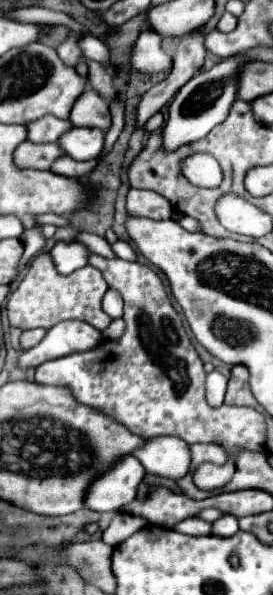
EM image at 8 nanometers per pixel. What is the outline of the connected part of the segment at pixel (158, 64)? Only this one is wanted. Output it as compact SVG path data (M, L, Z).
M149 25L141 31L133 57L131 57L131 73L169 73L173 59L161 49L161 35L157 35L155 29L149 29Z

